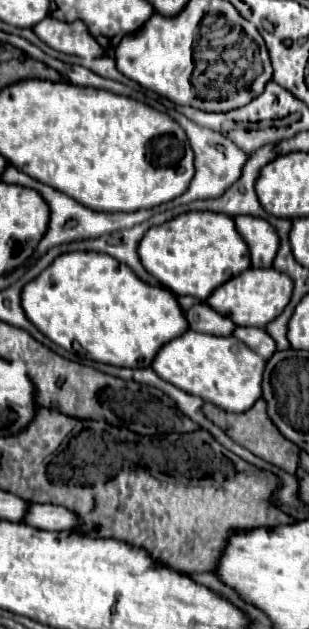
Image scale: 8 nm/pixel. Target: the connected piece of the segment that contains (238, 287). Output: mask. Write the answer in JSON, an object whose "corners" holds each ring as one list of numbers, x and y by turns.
{"corners":[[248,268,242,274,230,278,222,286,218,286,212,296,206,300,210,308,214,308,220,316,230,318,236,326,258,326,264,328,272,322,286,306,292,294,292,280,286,274,274,272,272,268]]}

